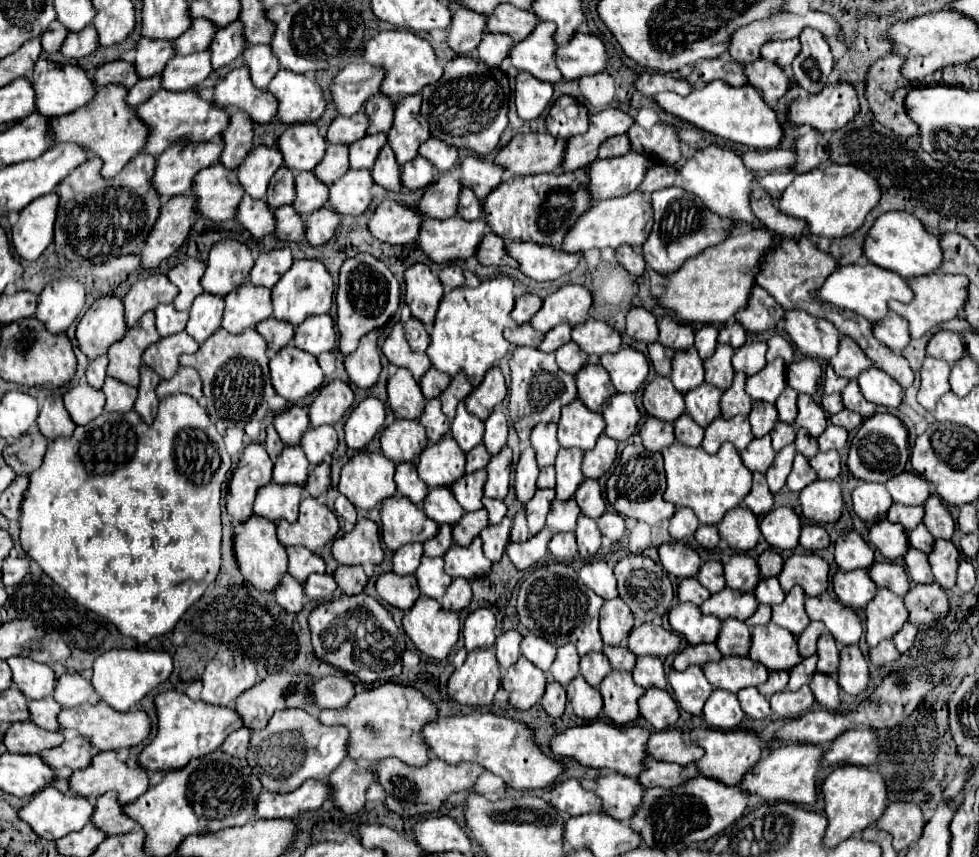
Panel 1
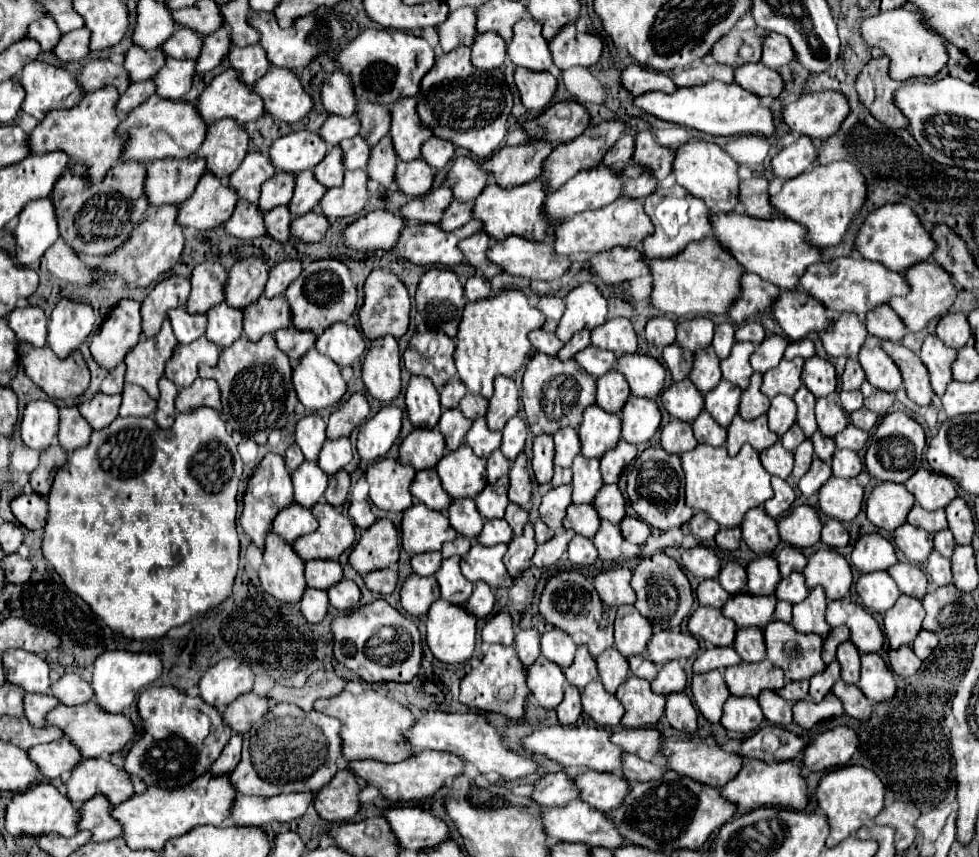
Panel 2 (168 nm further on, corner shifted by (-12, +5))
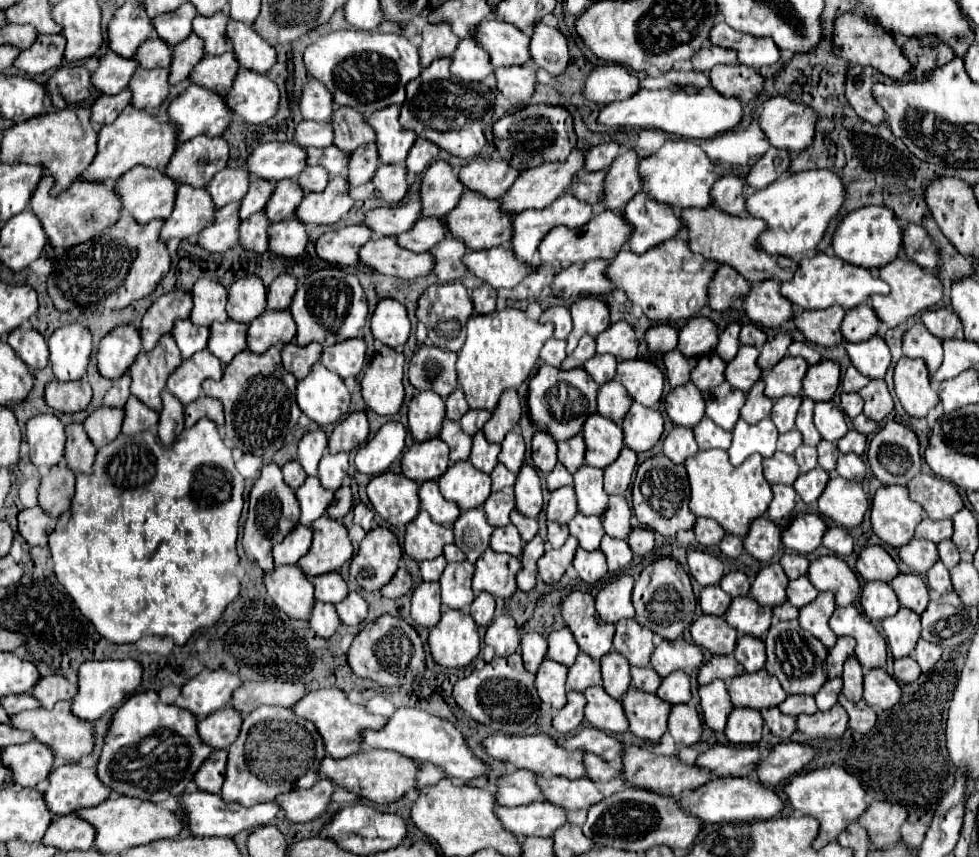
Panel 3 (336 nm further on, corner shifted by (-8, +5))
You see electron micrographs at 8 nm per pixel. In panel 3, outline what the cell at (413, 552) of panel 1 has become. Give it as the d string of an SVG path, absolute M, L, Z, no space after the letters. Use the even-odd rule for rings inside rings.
M437 557L437 559L431 559L431 561L423 561L423 563L419 565L419 567L421 567L421 577L423 577L423 581L439 581L445 565L447 565L445 557Z

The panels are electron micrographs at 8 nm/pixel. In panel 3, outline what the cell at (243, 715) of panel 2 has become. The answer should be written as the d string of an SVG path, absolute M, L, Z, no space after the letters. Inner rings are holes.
M233 707L219 709L197 723L201 741L213 749L227 749L237 739L239 729L241 729L241 717Z

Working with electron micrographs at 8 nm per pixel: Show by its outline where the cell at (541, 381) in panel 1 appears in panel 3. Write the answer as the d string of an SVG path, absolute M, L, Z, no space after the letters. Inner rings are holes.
M541 363L533 379L529 381L527 401L529 401L531 419L541 431L551 433L555 441L571 439L581 431L585 419L597 411L597 393L599 393L599 385L585 369L561 371Z

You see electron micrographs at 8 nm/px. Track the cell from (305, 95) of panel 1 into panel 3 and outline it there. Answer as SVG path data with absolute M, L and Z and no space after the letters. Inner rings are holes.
M243 69L237 73L237 79L233 79L233 87L225 97L225 105L245 123L265 123L277 113L279 91L267 75Z

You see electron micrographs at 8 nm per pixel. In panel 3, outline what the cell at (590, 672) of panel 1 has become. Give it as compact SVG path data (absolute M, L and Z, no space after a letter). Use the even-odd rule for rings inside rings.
M613 649L609 651L609 655L601 659L601 671L603 671L603 689L613 699L621 699L631 685L629 661L619 651Z

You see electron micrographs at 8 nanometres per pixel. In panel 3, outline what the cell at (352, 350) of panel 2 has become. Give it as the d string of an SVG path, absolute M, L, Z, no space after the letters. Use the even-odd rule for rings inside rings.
M349 339L333 347L325 347L321 363L329 371L337 373L341 379L359 377L365 363L365 351L367 351L367 345L363 339Z

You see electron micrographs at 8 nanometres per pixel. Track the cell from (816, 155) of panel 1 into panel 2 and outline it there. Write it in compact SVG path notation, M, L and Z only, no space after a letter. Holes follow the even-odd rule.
M801 135L793 145L781 149L773 161L773 173L779 177L797 177L809 171L817 163L817 145L807 137Z

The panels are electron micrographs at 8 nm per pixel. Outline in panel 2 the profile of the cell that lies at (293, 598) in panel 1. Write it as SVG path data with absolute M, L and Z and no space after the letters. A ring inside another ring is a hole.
M311 587L305 589L305 595L301 599L301 613L309 623L321 623L327 613L327 607L329 607L329 599L325 591L317 591Z

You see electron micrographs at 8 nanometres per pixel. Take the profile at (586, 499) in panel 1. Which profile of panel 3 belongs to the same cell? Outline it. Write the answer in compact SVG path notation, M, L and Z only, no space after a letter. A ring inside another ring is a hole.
M621 495L609 497L609 507L601 519L607 535L615 539L627 539L631 531L631 507L627 505L625 497Z

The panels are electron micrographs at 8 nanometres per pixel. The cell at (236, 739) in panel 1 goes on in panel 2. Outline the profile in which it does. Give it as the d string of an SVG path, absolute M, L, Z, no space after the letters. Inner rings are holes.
M233 735L231 741L225 745L223 753L219 755L219 759L211 765L211 771L213 771L215 775L231 773L231 771L237 767L237 763L239 763L241 745L243 745L243 735Z

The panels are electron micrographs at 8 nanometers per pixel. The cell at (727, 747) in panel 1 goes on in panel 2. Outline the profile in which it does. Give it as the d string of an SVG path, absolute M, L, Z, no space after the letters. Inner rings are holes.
M667 737L665 739L665 757L669 761L669 767L681 775L687 775L695 781L713 785L717 789L725 787L725 783L729 783L729 779L733 779L733 775L737 775L737 771L741 771L745 759L741 759L741 755L737 755L735 751L725 751L717 741L701 741L701 739L681 739L681 737Z

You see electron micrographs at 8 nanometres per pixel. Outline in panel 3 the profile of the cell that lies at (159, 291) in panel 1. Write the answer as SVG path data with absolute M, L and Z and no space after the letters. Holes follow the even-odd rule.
M173 291L167 295L161 295L149 311L143 315L141 321L141 341L143 351L151 351L159 339L173 331L173 325L177 319L187 319L193 309L191 293L185 291Z

